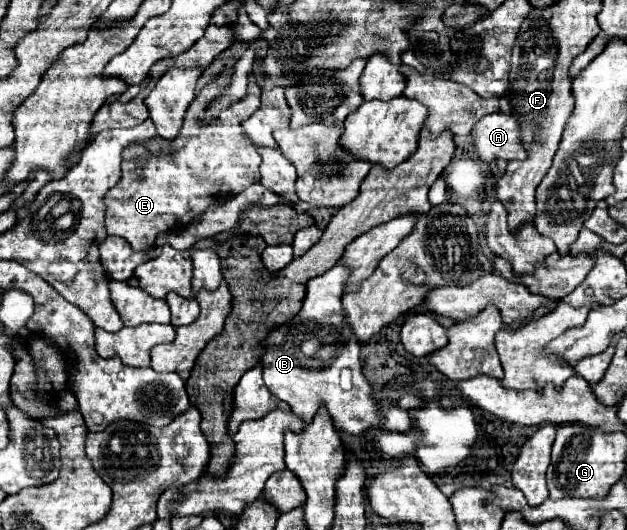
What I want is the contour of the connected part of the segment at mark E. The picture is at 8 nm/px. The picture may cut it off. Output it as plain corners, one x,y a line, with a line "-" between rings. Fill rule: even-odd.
223,68
219,76
195,96
175,142
156,137
147,142
135,143
123,151
121,182
113,186
109,194
105,194
105,226
109,234
125,238
133,250
147,250
153,246
157,234
183,230
211,204
215,204
217,198
223,200
227,196
239,194
261,180
261,156
257,154
253,142
247,138
245,130
241,130
241,122
249,118
259,106
261,88
255,84
255,78
249,80
245,98
233,102
217,118
213,118
213,122
203,122
207,106
225,94
231,74
233,68
-
145,149
153,152
141,163
143,178
137,178
135,169

